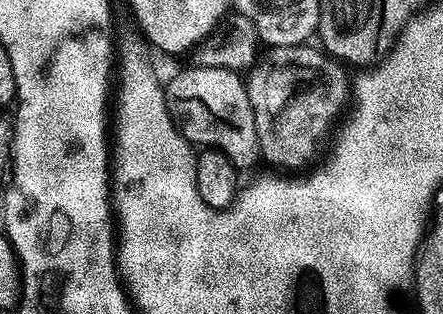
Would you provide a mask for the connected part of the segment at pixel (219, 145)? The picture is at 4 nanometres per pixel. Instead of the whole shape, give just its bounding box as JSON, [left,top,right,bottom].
[164,65,261,171]

